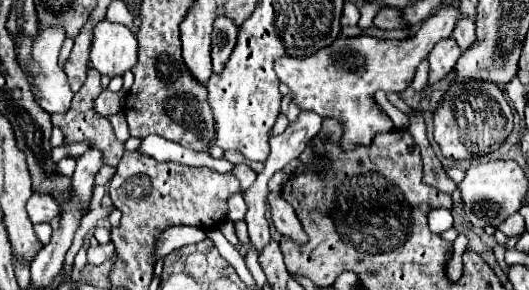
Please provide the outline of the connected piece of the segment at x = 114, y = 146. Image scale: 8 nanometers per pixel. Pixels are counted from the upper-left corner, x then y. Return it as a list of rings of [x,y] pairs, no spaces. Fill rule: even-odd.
[[[87,67],[87,81],[83,83],[83,87],[75,93],[73,101],[71,101],[71,109],[63,115],[51,115],[53,125],[57,125],[63,133],[65,133],[65,143],[73,143],[73,141],[89,141],[91,147],[97,147],[99,151],[103,151],[103,161],[111,167],[119,165],[119,159],[123,157],[123,143],[117,141],[113,127],[109,125],[107,117],[101,117],[95,113],[93,109],[93,101],[95,97],[101,93],[101,83],[99,83],[101,75],[99,71],[95,71],[93,67]]]

